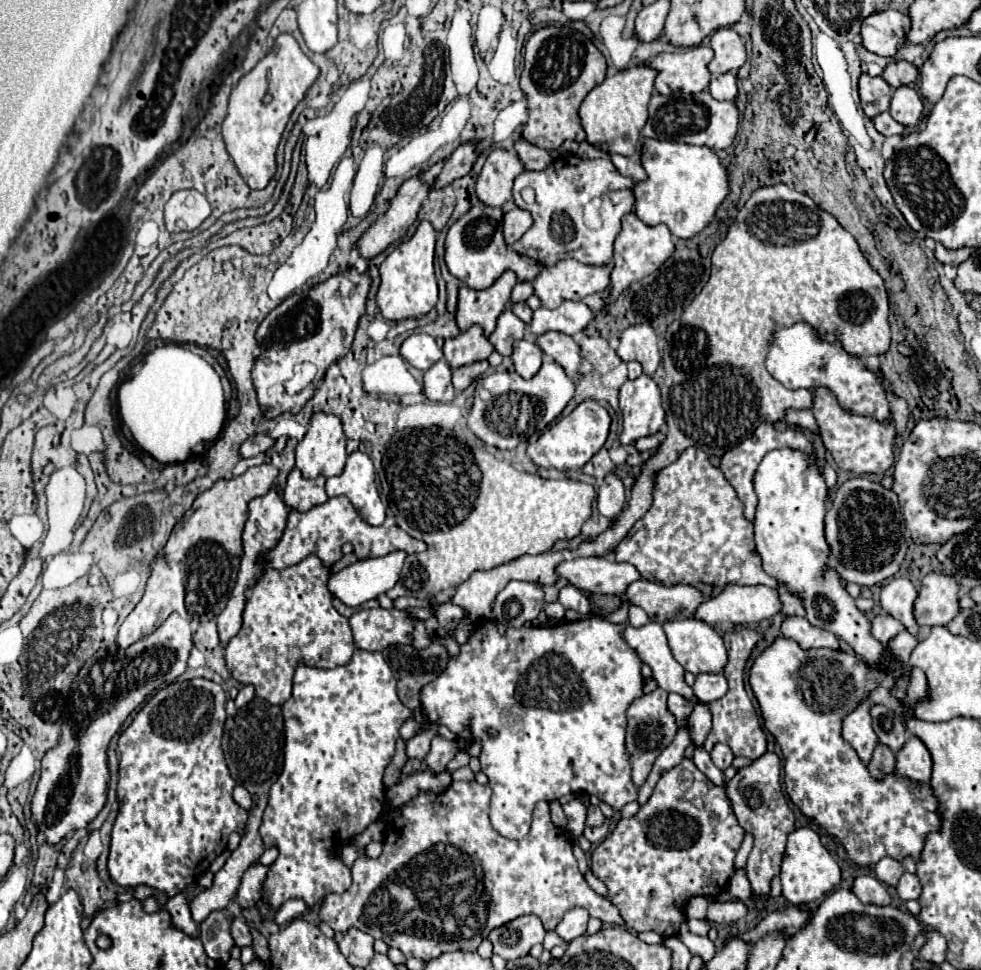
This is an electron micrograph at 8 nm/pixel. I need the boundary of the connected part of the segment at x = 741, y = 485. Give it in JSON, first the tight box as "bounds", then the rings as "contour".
{"bounds":[720,423,826,521],"contour":[[[760,423],[760,425],[756,427],[756,431],[754,431],[752,437],[748,437],[744,443],[740,443],[738,447],[734,447],[732,451],[724,453],[724,457],[722,457],[722,461],[720,461],[720,469],[722,469],[724,477],[726,477],[726,481],[734,487],[734,491],[738,493],[738,499],[744,503],[744,517],[746,517],[748,521],[754,521],[754,513],[756,513],[756,491],[754,491],[754,485],[752,485],[752,477],[754,477],[754,473],[756,473],[760,461],[764,459],[764,455],[766,455],[768,451],[784,449],[784,447],[796,449],[796,451],[802,451],[804,455],[814,457],[812,461],[814,461],[816,469],[818,469],[820,473],[824,473],[824,463],[826,463],[826,461],[820,459],[820,457],[816,457],[816,451],[814,451],[814,447],[812,447],[812,441],[810,441],[800,429],[796,429],[796,427],[778,429],[774,423]]]}

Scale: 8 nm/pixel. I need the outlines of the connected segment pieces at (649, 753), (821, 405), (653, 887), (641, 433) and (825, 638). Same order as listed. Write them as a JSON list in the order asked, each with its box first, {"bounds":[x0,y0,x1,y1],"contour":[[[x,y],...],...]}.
[{"bounds":[626,689,676,787],"contour":[[[656,689],[648,695],[642,695],[640,699],[636,699],[630,709],[628,709],[628,729],[626,729],[626,751],[630,755],[630,763],[632,763],[632,781],[636,787],[640,787],[656,757],[662,753],[664,747],[670,745],[672,737],[676,735],[676,717],[672,717],[672,713],[668,713],[668,707],[666,707],[666,697],[668,693],[664,689]]]},{"bounds":[812,389,908,473],"contour":[[[816,389],[812,411],[820,429],[820,437],[826,449],[834,455],[834,461],[838,463],[838,467],[846,471],[856,471],[856,473],[884,473],[886,469],[890,469],[890,465],[894,463],[894,455],[892,455],[894,439],[898,433],[906,429],[908,405],[904,399],[898,399],[892,393],[888,393],[888,399],[892,407],[892,417],[886,423],[876,423],[874,419],[868,419],[868,417],[848,415],[846,411],[840,409],[840,405],[836,403],[836,397],[828,389]]]},{"bounds":[590,759,744,937],"contour":[[[682,759],[680,765],[676,765],[674,769],[670,769],[668,773],[664,773],[664,775],[660,777],[660,781],[658,781],[656,787],[654,787],[652,797],[648,799],[648,803],[644,803],[634,817],[630,817],[630,819],[620,819],[618,825],[616,825],[616,829],[610,833],[610,837],[606,837],[598,847],[594,847],[592,857],[590,857],[590,861],[592,861],[592,873],[608,887],[606,899],[620,911],[620,917],[624,919],[626,927],[630,927],[630,929],[634,929],[634,931],[656,931],[656,933],[668,937],[668,935],[678,933],[680,921],[682,921],[682,917],[684,917],[682,911],[676,909],[676,903],[684,905],[690,897],[696,897],[696,895],[704,895],[704,897],[708,897],[708,895],[720,895],[720,893],[724,891],[730,875],[734,873],[734,857],[736,857],[742,841],[744,841],[744,829],[738,825],[738,821],[736,821],[734,813],[732,813],[732,803],[728,801],[726,789],[720,787],[720,785],[714,785],[700,769],[692,763],[692,759]]]},{"bounds":[620,375,664,445],"contour":[[[640,375],[620,387],[620,411],[624,429],[620,435],[622,445],[634,445],[642,437],[650,437],[664,427],[664,409],[660,405],[658,385],[650,375]]]},{"bounds":[782,617,840,649],"contour":[[[786,617],[782,623],[782,635],[796,641],[802,649],[812,649],[812,647],[840,649],[838,637],[834,633],[810,625],[804,617]]]}]

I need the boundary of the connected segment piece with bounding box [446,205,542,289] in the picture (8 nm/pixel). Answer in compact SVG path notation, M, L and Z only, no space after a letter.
M476 205L468 213L464 213L446 235L448 271L472 289L490 287L506 269L512 269L518 275L518 281L532 281L542 269L542 265L538 265L530 257L518 255L506 247L502 237L502 217L504 213L500 207Z

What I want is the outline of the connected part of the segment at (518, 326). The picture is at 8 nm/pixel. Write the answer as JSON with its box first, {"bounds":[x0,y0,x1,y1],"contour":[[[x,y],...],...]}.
{"bounds":[488,309,526,355],"contour":[[[510,309],[498,317],[496,331],[488,337],[500,355],[512,355],[512,343],[526,335],[526,323],[520,321]]]}

